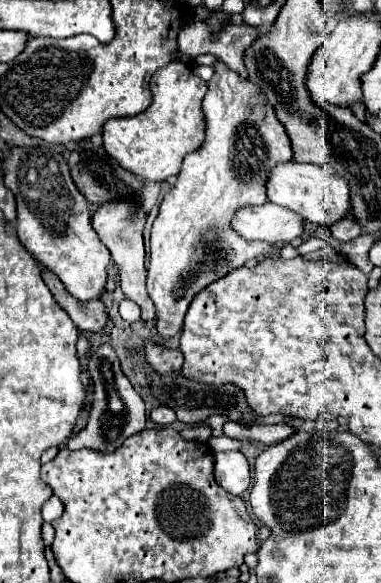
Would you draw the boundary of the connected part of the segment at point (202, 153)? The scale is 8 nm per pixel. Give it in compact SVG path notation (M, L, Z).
M217 61L217 63L215 63L215 75L213 75L211 81L207 83L207 87L209 87L209 91L207 91L207 95L205 95L205 99L203 99L203 105L201 105L203 119L205 119L205 141L203 141L203 145L201 145L197 151L191 151L191 153L185 155L181 173L179 173L179 177L177 177L177 183L175 183L175 187L165 195L165 199L163 199L163 203L161 203L161 207L159 207L159 215L157 215L157 219L155 219L155 223L153 223L153 229L151 229L151 255L149 255L149 267L147 267L147 271L149 271L149 275L147 275L147 289L149 289L149 295L151 295L151 299L153 299L153 303L155 303L155 309L157 309L157 331L159 331L159 335L163 335L163 337L173 337L173 335L179 333L179 329L181 329L181 325L183 325L183 317L185 317L187 309L189 309L189 303L193 301L193 297L195 297L201 289L205 289L205 287L211 285L213 281L225 277L227 273L231 273L231 271L243 267L243 265L245 265L247 261L251 261L251 259L257 259L257 257L261 257L261 255L265 255L265 253L271 253L271 255L273 255L271 245L267 245L267 243L255 243L255 241L243 239L243 237L231 227L231 219L235 217L235 213L237 213L241 207L267 203L267 177L269 177L269 171L271 171L277 163L287 163L287 161L291 161L291 147L289 147L291 143L289 143L289 139L287 139L287 133L283 131L283 125L275 119L275 111L271 111L271 105L267 103L267 97L265 97L265 95L259 95L259 89L257 89L255 85L251 85L251 81L241 79L235 71L229 71L223 63Z

